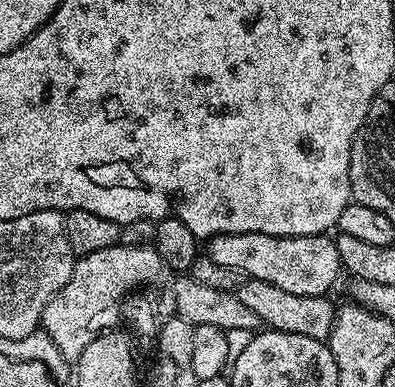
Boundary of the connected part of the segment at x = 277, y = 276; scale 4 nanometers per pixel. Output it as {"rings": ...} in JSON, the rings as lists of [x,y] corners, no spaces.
{"rings":[[[258,232],[215,234],[207,239],[206,257],[225,268],[238,268],[248,278],[266,280],[274,288],[295,292],[297,296],[327,295],[328,289],[342,274],[340,257],[335,241],[328,234],[310,236],[266,236]]]}

